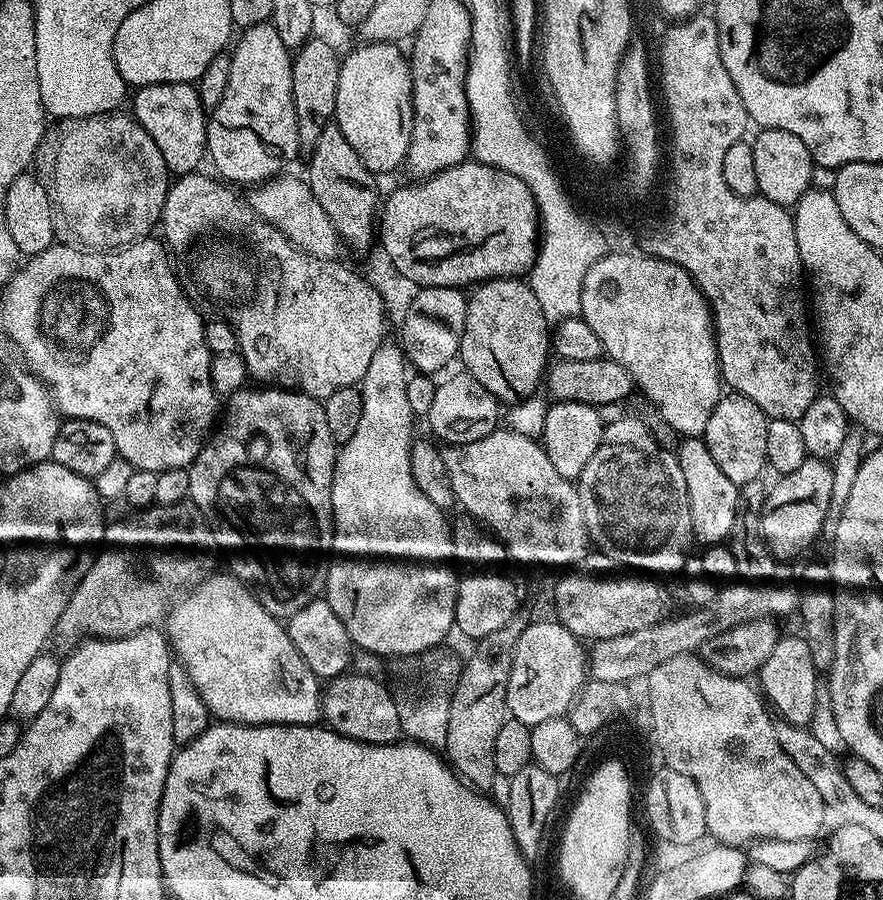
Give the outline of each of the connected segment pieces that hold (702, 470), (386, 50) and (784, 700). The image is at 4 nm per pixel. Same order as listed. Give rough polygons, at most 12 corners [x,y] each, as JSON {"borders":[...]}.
{"borders":[[[703,439],[676,452],[697,545],[732,535],[740,489]],[[400,44],[340,61],[334,122],[373,174],[410,150]],[[781,635],[758,671],[781,721],[808,728],[822,680],[803,635]]]}

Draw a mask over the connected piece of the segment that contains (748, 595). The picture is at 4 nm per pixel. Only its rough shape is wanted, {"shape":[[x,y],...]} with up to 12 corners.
{"shape":[[728,582],[709,605],[597,640],[590,676],[631,685],[662,662],[754,619],[788,616],[801,593]]}

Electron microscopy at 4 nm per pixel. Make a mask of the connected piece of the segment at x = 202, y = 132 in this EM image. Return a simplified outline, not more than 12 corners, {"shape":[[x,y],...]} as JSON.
{"shape":[[191,84],[139,89],[134,115],[169,173],[205,163],[206,109]]}

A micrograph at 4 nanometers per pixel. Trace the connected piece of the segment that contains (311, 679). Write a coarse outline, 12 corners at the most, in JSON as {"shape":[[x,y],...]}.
{"shape":[[227,571],[168,609],[209,717],[315,725],[322,681]]}

